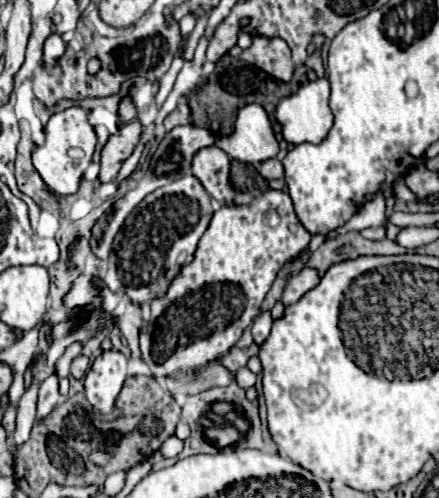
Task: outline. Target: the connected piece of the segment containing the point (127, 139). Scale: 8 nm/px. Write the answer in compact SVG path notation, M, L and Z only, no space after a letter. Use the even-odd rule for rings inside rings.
M130 99L122 101L120 117L122 117L124 127L116 135L112 135L102 149L100 177L98 177L100 183L110 183L118 175L122 163L132 155L132 151L142 135L142 125L136 119L136 109L130 103Z

